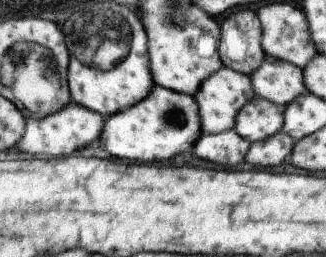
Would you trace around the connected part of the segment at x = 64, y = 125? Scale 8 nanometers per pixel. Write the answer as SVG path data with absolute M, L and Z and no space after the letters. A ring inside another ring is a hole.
M75 102L66 105L61 111L45 116L43 119L26 118L26 128L23 137L16 144L21 151L31 155L49 155L63 157L77 149L89 147L93 143L101 143L106 118L100 113L91 111Z

